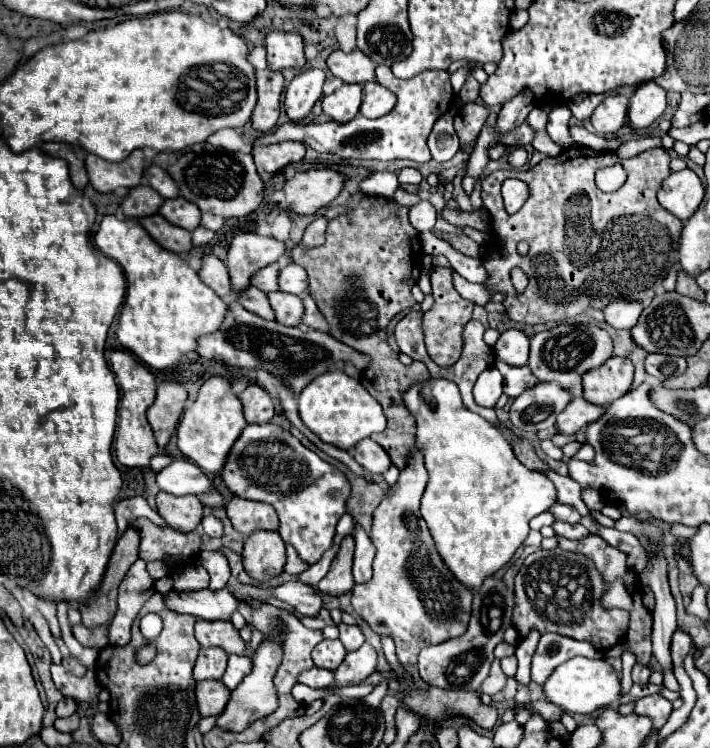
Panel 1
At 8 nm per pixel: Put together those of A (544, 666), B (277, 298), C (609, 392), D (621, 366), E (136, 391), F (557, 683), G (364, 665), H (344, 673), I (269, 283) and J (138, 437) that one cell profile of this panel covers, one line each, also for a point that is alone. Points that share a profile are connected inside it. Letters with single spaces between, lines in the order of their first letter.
A
B
C D
E J
F
G H
I

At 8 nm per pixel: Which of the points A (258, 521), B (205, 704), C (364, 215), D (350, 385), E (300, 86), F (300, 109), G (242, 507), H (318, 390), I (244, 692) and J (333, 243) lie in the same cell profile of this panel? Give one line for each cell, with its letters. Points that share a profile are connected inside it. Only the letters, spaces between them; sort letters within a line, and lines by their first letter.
A G
B
C J
D H
E F
I

